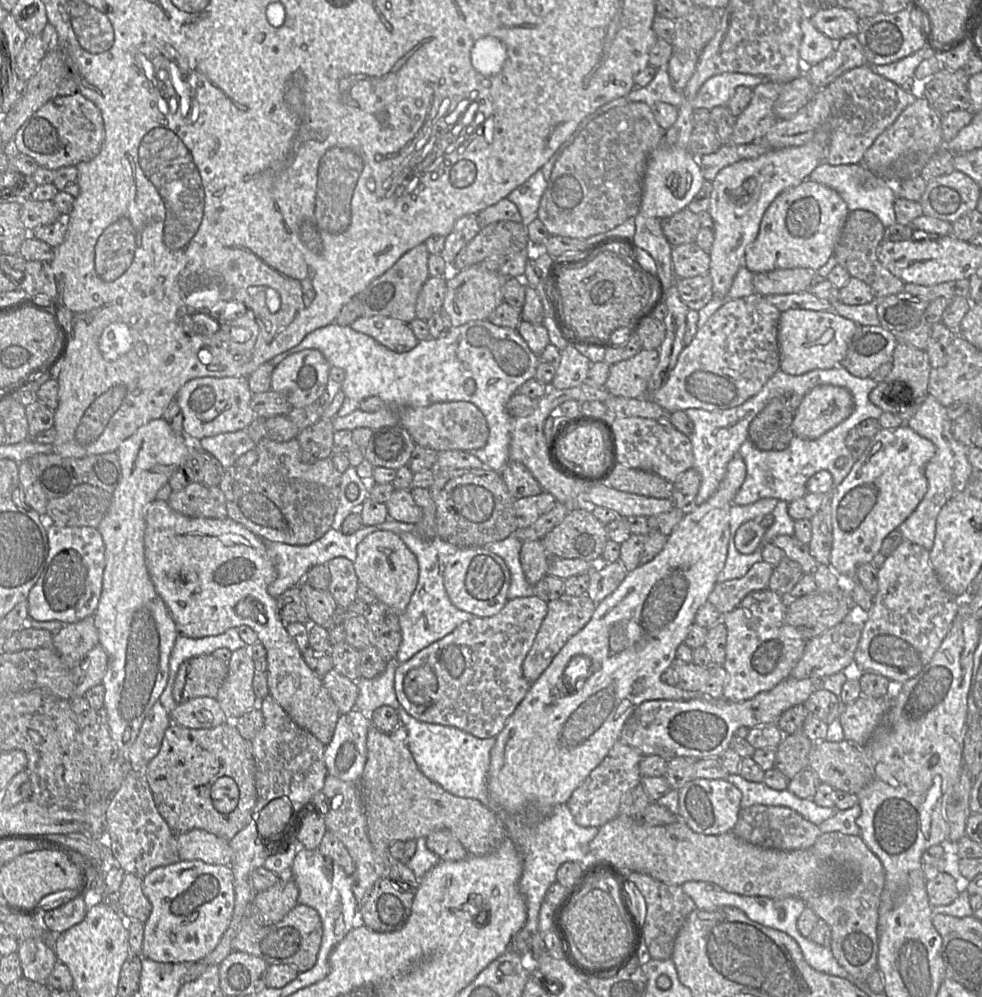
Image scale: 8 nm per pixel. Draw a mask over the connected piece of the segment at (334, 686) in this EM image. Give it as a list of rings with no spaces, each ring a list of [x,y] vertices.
[[[335,670],[329,671],[321,679],[340,715],[347,714],[354,709],[358,696],[355,681],[342,676]]]

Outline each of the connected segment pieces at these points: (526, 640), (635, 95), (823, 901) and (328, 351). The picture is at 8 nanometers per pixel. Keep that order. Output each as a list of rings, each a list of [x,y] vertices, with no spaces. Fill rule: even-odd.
[[[537,596],[520,597],[508,600],[493,616],[463,622],[442,639],[397,665],[394,689],[399,704],[418,721],[452,726],[477,738],[496,737],[530,688],[531,684],[523,676],[522,664],[547,612],[547,603]]]
[[[668,66],[657,68],[652,81],[643,88],[633,88],[626,96],[631,102],[644,102],[653,105],[656,102],[669,103],[679,109],[685,101],[684,92],[676,91],[671,84]]]
[[[841,832],[823,833],[810,848],[820,860],[850,866],[855,871],[855,885],[852,888],[843,891],[823,891],[809,897],[805,904],[830,927],[830,949],[837,962],[852,977],[865,981],[873,970],[878,969],[878,917],[885,885],[884,867],[860,836]]]
[[[489,320],[469,321],[452,327],[442,338],[421,340],[409,352],[396,353],[372,337],[353,330],[350,326],[331,323],[307,334],[295,347],[276,355],[269,362],[274,366],[282,360],[307,349],[322,353],[330,366],[345,372],[341,384],[344,401],[332,419],[336,431],[370,428],[373,431],[400,425],[398,415],[391,409],[363,412],[359,409],[362,400],[376,396],[387,404],[399,407],[426,407],[434,403],[470,402],[484,415],[489,437],[484,447],[468,453],[482,461],[485,467],[501,473],[509,460],[509,446],[513,417],[506,410],[509,399],[527,380],[535,377],[541,361],[521,337],[517,329],[498,326]],[[472,380],[475,391],[465,391],[465,382]]]

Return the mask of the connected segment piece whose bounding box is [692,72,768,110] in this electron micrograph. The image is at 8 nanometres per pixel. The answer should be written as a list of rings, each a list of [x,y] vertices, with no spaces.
[[[722,73],[709,78],[698,91],[692,101],[695,108],[711,110],[717,106],[727,106],[734,91],[739,86],[755,88],[759,84],[768,82],[763,76],[742,73]]]

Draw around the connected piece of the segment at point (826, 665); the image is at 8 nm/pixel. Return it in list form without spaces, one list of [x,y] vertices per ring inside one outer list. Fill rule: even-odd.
[[[841,622],[807,640],[803,655],[790,677],[819,680],[842,672],[854,662],[862,628],[863,625]]]

